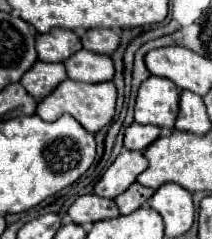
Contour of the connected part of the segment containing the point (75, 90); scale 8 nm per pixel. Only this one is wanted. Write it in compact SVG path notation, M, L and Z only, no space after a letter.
M67 78L55 90L51 90L51 94L47 94L43 98L43 102L37 104L37 114L47 122L57 120L61 114L71 114L85 130L97 132L105 124L111 122L111 118L115 114L115 100L117 100L117 90L115 90L113 82L83 84L83 82L75 82L75 80Z

